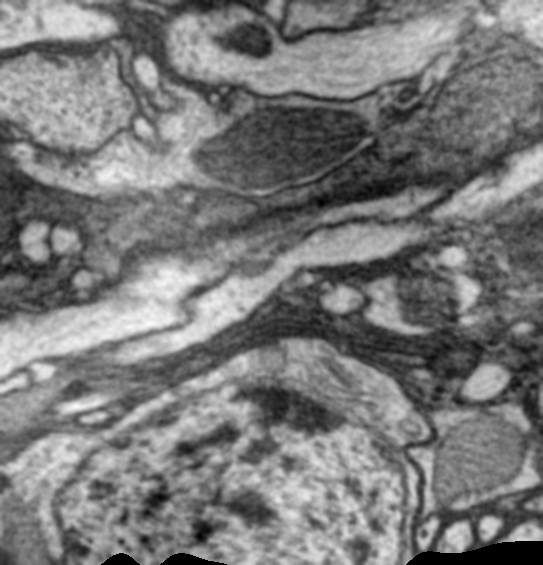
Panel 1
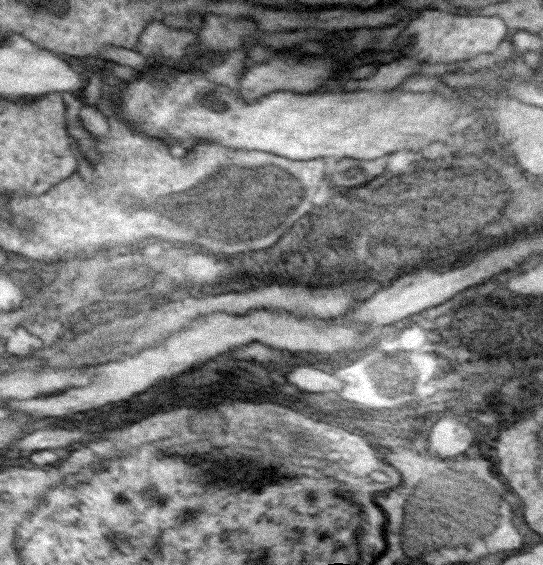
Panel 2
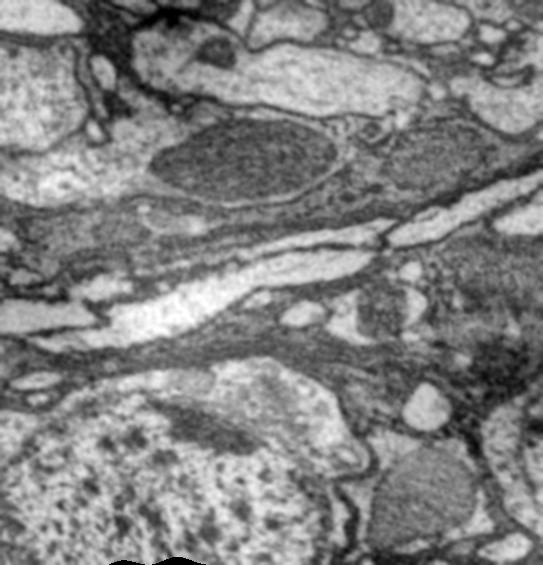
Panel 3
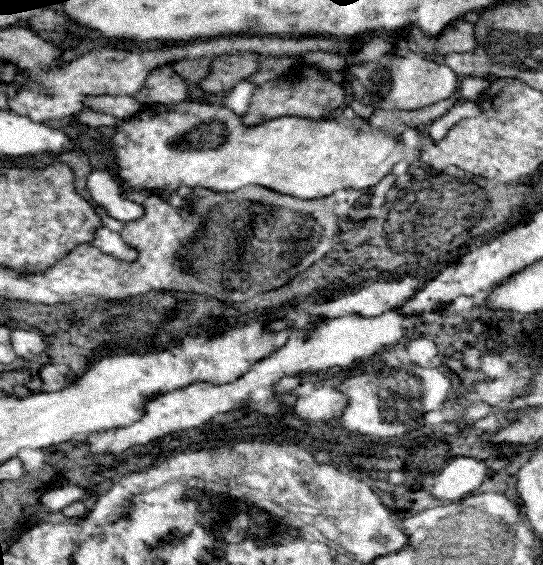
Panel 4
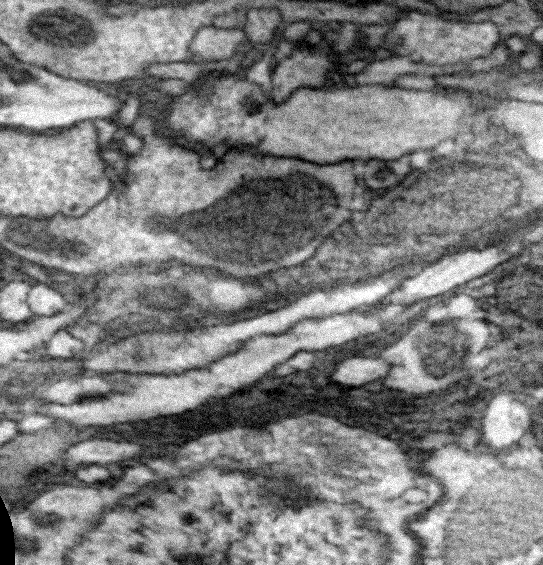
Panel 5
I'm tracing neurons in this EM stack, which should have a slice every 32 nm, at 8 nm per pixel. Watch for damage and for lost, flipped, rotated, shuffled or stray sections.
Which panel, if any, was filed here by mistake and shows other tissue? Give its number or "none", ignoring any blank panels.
none

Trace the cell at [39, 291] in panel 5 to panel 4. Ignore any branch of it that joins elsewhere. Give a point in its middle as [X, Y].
[26, 343]

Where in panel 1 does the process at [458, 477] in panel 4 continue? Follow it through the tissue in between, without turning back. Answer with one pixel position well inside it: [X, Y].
[490, 380]

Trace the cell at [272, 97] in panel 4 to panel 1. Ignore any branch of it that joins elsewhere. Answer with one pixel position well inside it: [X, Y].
[323, 8]

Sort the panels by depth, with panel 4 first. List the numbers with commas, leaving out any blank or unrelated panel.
4, 1, 3, 2, 5

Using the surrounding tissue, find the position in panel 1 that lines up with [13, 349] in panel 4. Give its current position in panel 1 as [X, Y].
[49, 251]

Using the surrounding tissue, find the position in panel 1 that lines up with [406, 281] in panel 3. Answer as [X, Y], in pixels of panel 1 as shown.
[452, 266]

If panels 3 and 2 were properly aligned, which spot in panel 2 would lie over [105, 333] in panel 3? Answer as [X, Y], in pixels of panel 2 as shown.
[105, 389]

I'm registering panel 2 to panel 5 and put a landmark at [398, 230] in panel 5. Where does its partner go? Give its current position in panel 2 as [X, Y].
[351, 235]

